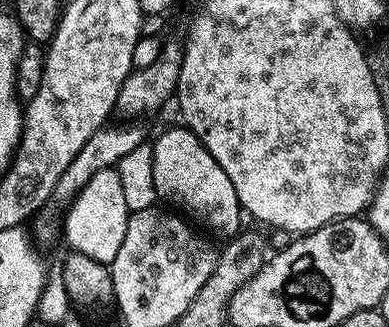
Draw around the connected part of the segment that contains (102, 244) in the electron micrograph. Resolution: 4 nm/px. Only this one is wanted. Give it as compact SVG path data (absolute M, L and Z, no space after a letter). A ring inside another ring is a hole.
M106 167L97 173L70 200L68 209L61 219L61 235L67 238L68 248L77 254L85 254L97 262L109 265L113 257L117 257L117 249L125 241L125 229L127 228L128 210L125 205L125 192L121 189L121 177L115 167Z

